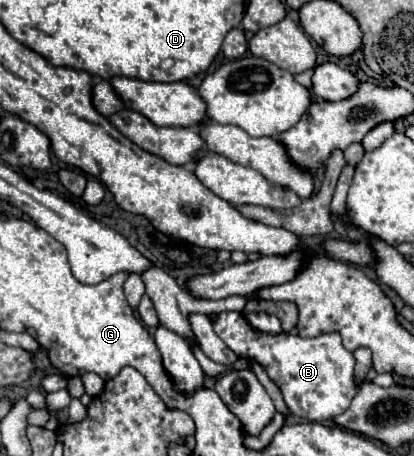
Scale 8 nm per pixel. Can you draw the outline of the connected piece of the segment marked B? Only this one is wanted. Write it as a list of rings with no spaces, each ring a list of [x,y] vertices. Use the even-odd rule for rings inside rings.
[[[240,312],[216,314],[214,332],[236,356],[254,360],[268,372],[294,416],[310,422],[328,422],[332,416],[344,412],[350,406],[352,396],[356,396],[354,356],[342,346],[342,338],[336,332],[318,338],[300,338],[290,332],[264,334],[254,330]]]

